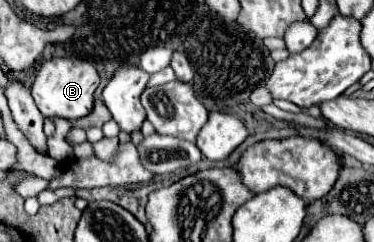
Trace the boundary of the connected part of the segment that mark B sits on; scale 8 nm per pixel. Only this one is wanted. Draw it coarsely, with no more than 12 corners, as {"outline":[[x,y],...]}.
{"outline":[[90,62],[42,64],[30,92],[46,118],[92,112],[100,76]]}

